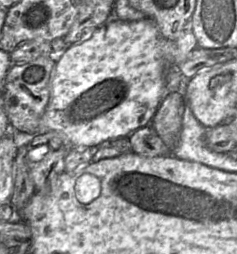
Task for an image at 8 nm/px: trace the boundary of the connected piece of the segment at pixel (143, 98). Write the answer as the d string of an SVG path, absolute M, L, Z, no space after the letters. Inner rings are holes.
M111 17L103 26L97 28L88 38L68 47L56 62L51 75L50 99L40 120L39 132L37 134L56 131L61 134L63 141L69 146L69 148L94 147L109 139L128 137L139 128L150 125L153 116L157 112L162 101L162 92L165 87L165 74L168 67L179 66L179 64L182 63L189 54L197 48L197 46L197 39L190 27L188 27L178 39L169 40L161 34L159 28L151 18L147 17L138 21L123 21Z

